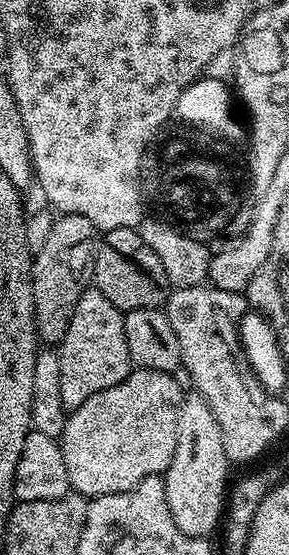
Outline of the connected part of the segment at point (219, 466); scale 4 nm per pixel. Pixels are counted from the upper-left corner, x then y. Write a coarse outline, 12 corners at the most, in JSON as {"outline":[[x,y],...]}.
{"outline":[[194,391],[177,415],[162,474],[169,515],[210,538],[225,517],[221,423]]}

